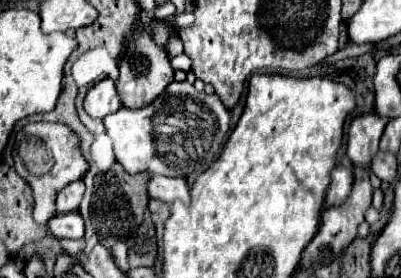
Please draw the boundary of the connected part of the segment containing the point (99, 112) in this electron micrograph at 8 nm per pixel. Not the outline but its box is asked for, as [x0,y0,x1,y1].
[85,77,121,119]

